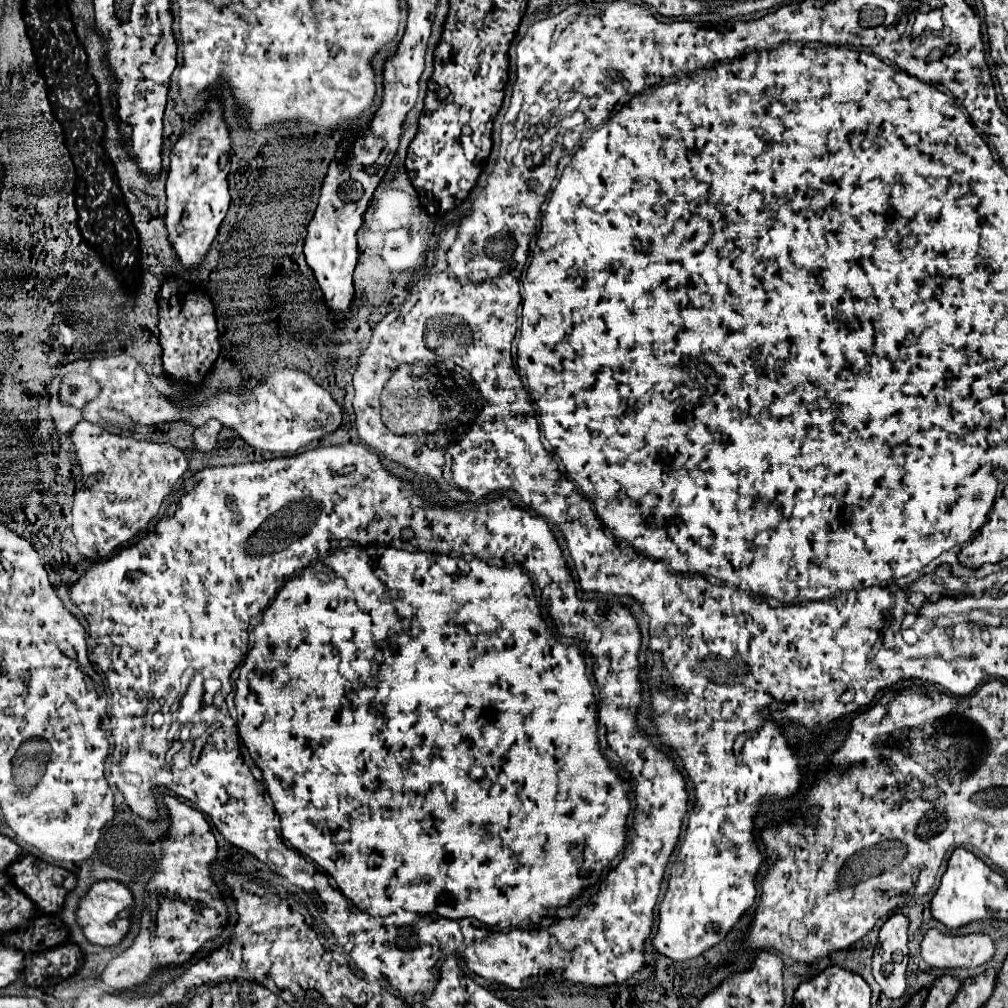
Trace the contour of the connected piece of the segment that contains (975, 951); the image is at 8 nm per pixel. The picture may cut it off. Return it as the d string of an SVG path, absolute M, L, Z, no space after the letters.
M931 929L921 941L921 957L933 969L977 971L993 959L993 953L991 937L981 933L953 937Z

